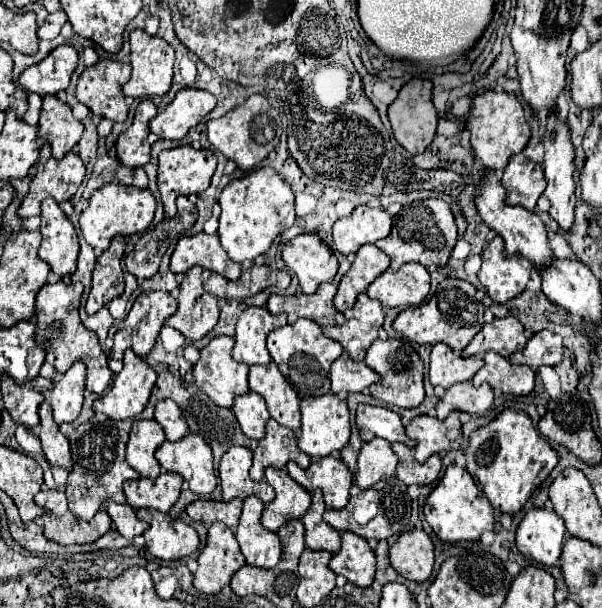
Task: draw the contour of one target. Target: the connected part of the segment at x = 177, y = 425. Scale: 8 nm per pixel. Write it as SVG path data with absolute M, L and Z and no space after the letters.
M171 399L159 401L155 405L155 421L161 423L161 427L163 427L169 441L179 441L183 435L189 433L187 421L185 421L181 409Z

